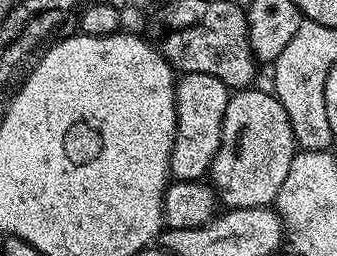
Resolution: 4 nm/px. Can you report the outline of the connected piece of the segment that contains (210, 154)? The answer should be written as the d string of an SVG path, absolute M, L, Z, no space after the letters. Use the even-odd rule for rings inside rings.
M189 72L178 77L175 85L175 141L171 151L170 175L177 180L203 180L219 149L223 133L225 106L229 89L213 74Z

